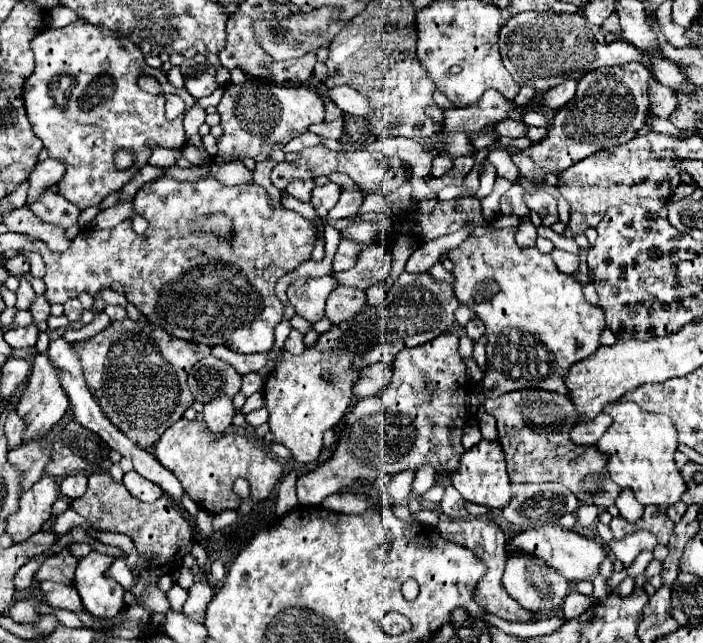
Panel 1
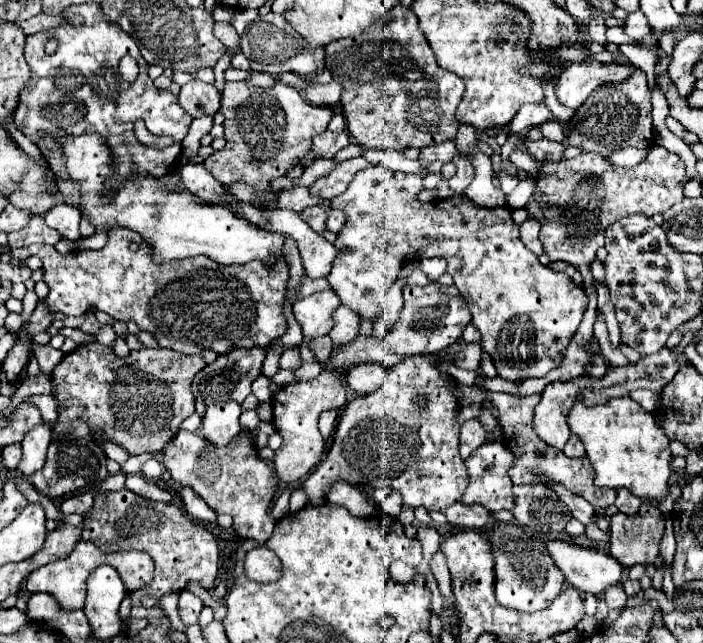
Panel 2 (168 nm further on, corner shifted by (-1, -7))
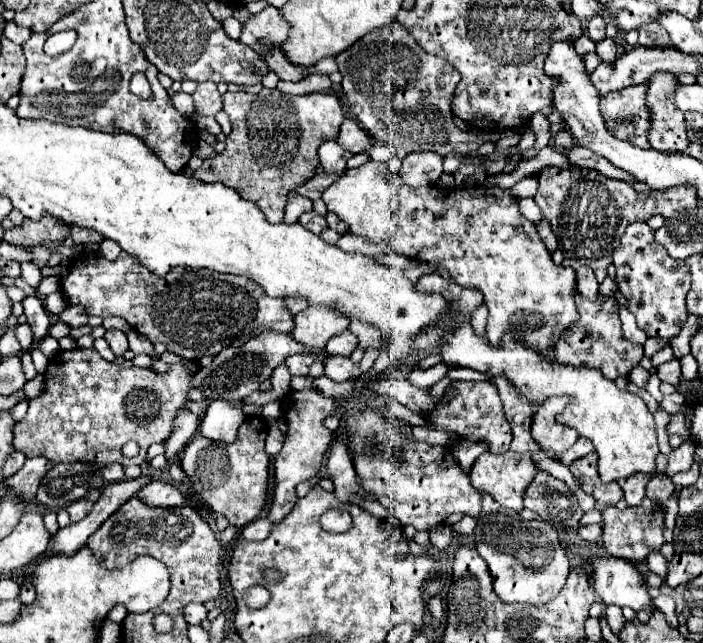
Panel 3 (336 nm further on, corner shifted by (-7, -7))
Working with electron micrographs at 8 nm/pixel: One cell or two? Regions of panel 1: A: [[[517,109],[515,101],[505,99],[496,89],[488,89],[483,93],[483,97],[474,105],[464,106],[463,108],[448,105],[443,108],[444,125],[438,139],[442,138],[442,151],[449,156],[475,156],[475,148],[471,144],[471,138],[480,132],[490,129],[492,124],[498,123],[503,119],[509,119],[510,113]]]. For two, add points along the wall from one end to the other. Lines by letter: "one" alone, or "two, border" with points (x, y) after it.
A: one

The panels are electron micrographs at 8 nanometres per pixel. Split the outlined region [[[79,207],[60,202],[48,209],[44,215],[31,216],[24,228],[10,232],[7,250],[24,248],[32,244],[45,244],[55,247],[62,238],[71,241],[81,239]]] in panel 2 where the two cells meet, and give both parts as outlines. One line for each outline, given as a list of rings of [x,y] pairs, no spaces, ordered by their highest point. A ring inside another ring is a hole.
[[[60,202],[54,205],[54,208],[48,209],[47,213],[44,214],[44,220],[47,226],[57,230],[62,238],[74,242],[82,237],[79,230],[81,221],[79,207]]]
[[[40,214],[31,216],[24,228],[10,232],[8,238],[7,250],[24,248],[38,243],[55,247],[55,244],[62,239],[57,230],[47,226],[44,215]]]

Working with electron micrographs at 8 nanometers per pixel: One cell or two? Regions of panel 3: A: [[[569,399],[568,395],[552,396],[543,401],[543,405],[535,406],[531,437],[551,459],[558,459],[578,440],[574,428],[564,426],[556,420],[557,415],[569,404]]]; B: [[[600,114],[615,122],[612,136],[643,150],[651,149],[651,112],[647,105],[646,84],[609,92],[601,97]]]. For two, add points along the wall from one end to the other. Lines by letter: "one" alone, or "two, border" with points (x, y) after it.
A: one
B: one

